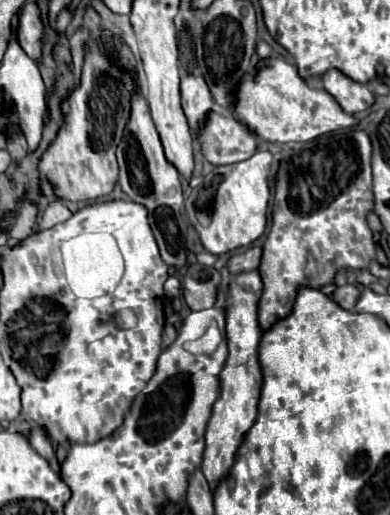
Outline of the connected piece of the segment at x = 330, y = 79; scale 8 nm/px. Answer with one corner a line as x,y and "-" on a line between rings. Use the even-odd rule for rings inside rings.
328,70
322,76
322,82
324,82
324,88
338,100
342,110
348,114
356,114
374,106
372,90
366,84
354,82
340,70

